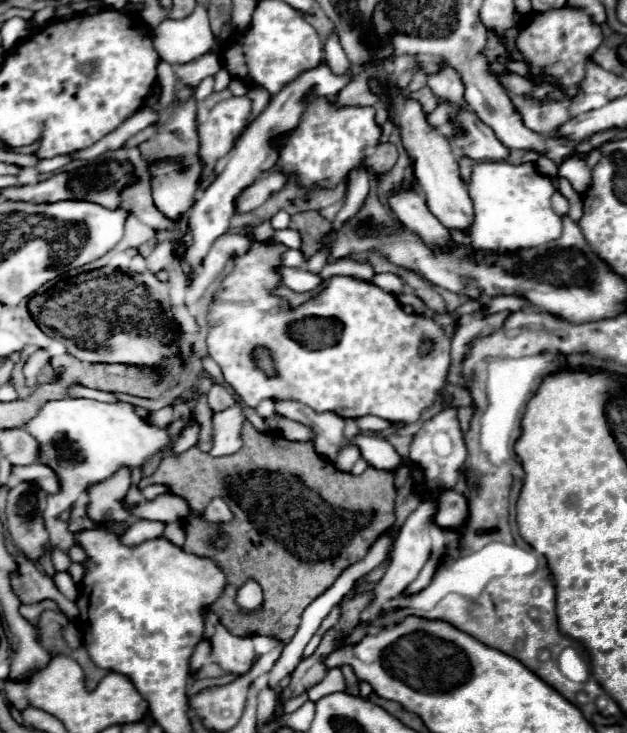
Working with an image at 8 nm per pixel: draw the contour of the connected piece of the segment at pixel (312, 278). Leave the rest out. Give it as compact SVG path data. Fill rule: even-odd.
M282 267L278 269L278 273L282 275L282 283L294 291L314 291L318 285L326 281L318 273L304 271L298 267Z

